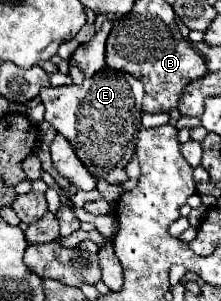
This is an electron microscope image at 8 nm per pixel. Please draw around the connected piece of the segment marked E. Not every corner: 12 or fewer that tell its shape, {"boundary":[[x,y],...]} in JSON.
{"boundary":[[104,66],[42,88],[44,120],[96,180],[128,180],[142,82]]}

